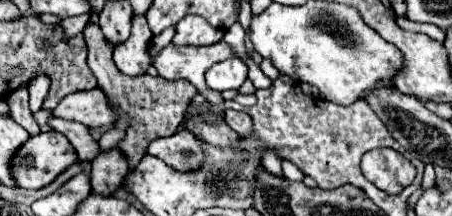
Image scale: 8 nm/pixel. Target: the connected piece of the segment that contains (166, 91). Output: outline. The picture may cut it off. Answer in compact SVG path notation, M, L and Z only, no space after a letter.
M92 21L86 23L84 37L88 45L88 65L94 77L98 79L98 87L108 95L108 99L112 101L112 105L118 109L120 115L128 113L132 117L126 129L126 137L118 143L118 149L128 157L130 169L134 169L138 161L146 155L150 141L158 137L170 137L178 131L178 125L184 119L184 111L198 91L194 85L190 85L190 81L180 81L180 79L168 81L162 77L152 77L148 73L138 77L120 73L112 61L112 49L110 45L106 45L106 37L102 37L102 29Z

